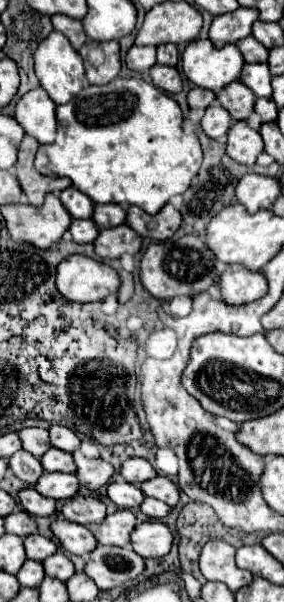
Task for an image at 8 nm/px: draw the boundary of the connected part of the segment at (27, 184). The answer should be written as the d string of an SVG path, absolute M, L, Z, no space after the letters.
M24 136L20 150L18 150L18 162L16 162L18 182L20 182L20 186L22 186L22 190L28 196L32 206L42 206L44 196L48 192L58 194L58 192L66 190L68 186L72 186L70 178L50 178L50 176L36 172L34 156L36 156L38 146L40 144L32 136Z

